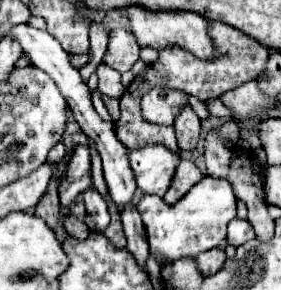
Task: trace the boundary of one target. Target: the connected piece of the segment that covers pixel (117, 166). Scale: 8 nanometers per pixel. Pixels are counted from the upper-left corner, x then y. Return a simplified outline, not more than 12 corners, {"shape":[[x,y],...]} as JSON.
{"shape":[[16,28],[24,52],[48,72],[102,156],[108,192],[138,264],[150,254],[132,206],[126,148],[92,106],[70,56],[46,30]]}

